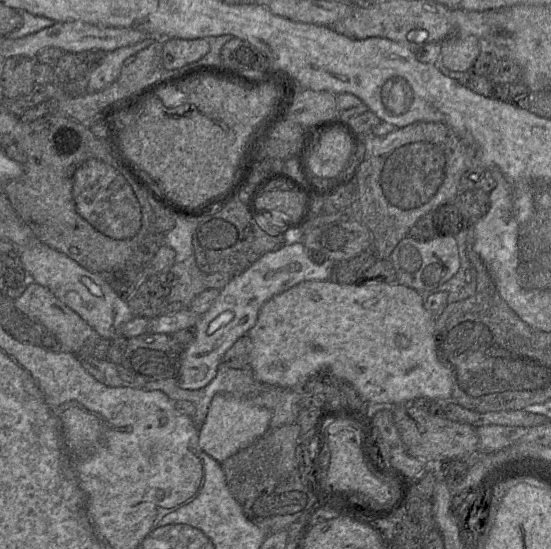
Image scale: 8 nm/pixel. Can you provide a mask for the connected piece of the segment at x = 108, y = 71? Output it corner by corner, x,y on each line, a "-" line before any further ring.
149,37
141,42
108,52
102,63
88,74
87,93
98,92
115,82
126,59
146,49
160,38

